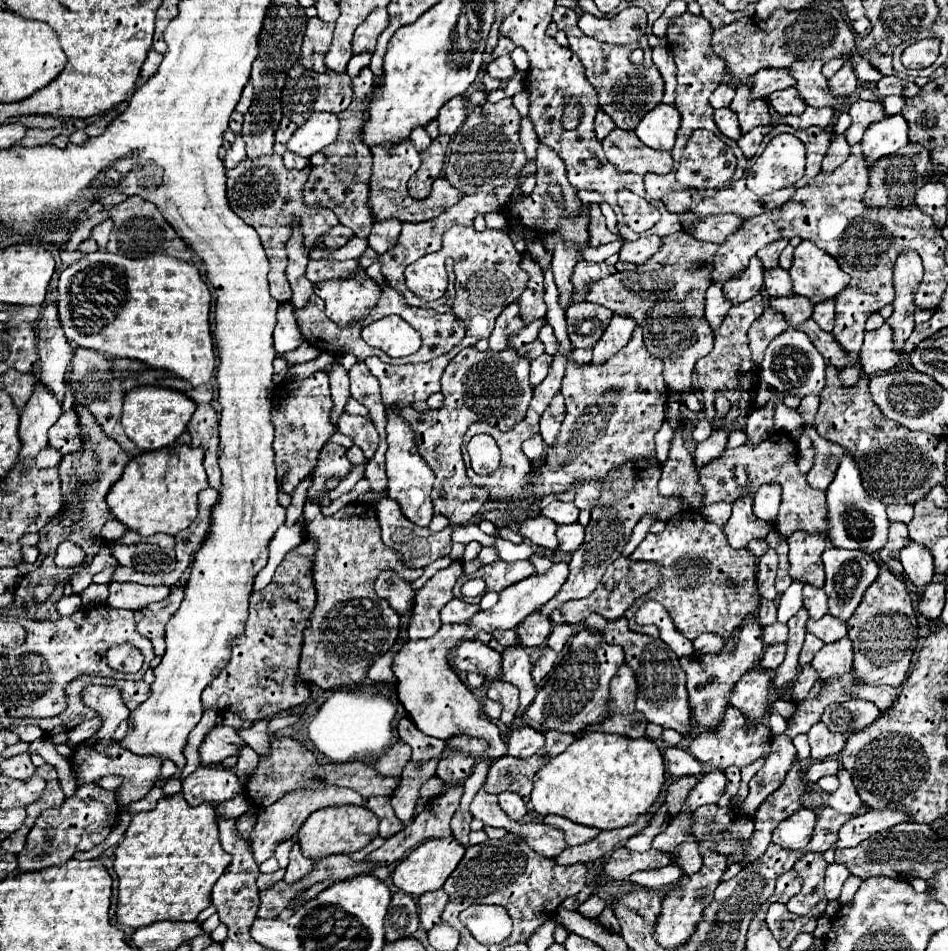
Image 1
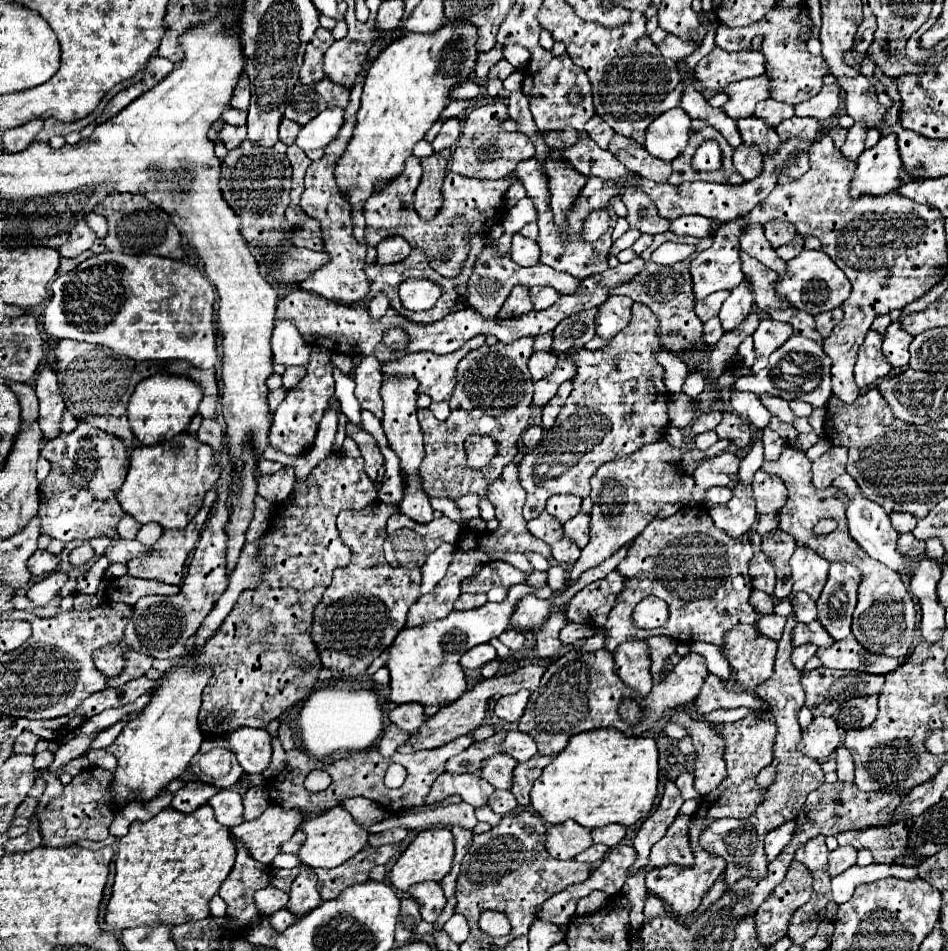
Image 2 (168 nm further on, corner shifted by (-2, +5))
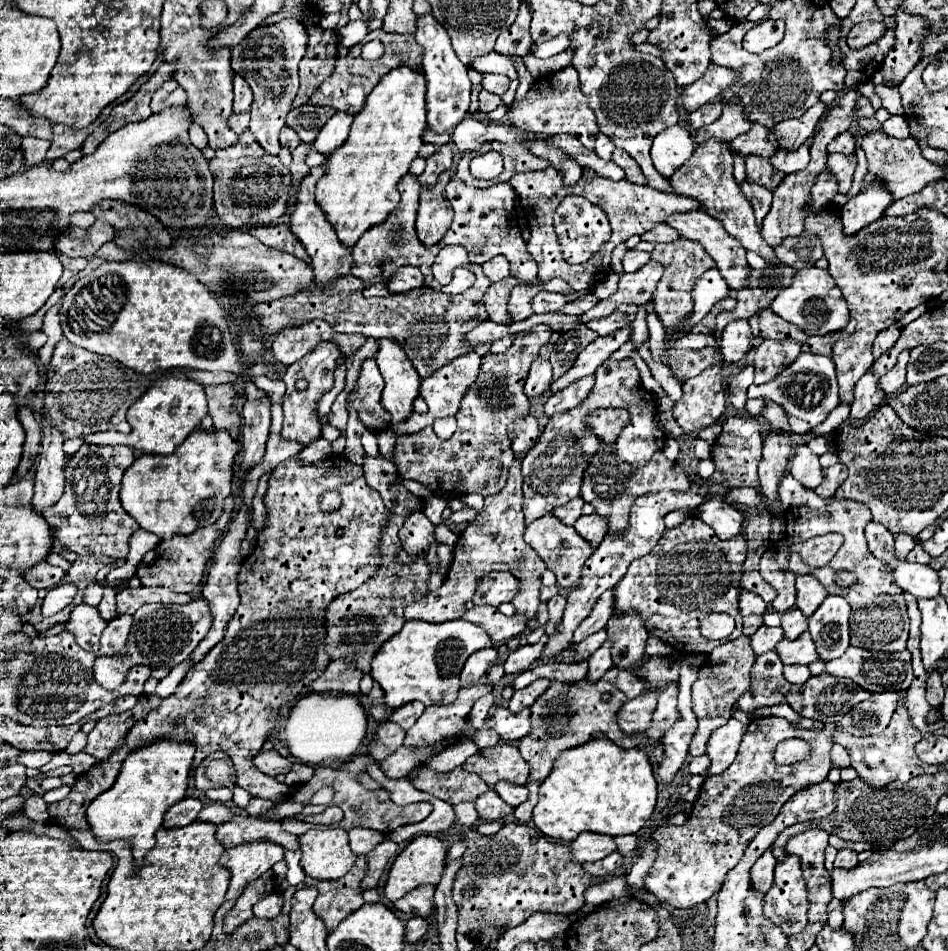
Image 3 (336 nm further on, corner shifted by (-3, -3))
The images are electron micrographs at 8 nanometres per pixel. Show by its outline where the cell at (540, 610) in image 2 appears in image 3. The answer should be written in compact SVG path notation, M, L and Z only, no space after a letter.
M514 460L508 472L506 486L486 498L484 514L476 516L476 522L470 524L460 536L454 546L454 562L452 568L444 580L444 584L436 592L428 592L422 600L416 604L410 604L404 612L406 620L424 620L424 622L448 622L454 618L462 618L466 612L464 604L474 596L476 578L486 576L492 570L504 570L512 572L520 580L518 594L514 596L512 604L516 608L516 614L522 614L530 620L536 618L538 604L540 604L540 576L546 570L544 560L536 554L534 548L530 548L524 542L524 512L522 512L522 474L520 474L520 460Z

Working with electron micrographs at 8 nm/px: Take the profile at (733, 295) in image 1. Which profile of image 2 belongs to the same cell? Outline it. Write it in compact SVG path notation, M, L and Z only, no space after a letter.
M741 282L741 286L737 286L735 290L731 290L731 296L723 302L721 312L719 312L719 320L725 332L735 330L745 316L751 312L753 308L753 292L749 288L749 282Z

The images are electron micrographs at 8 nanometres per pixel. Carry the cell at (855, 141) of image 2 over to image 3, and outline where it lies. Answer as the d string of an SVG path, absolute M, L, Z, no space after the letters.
M830 154L828 168L832 168L832 172L836 172L840 192L848 192L852 186L852 176L854 176L854 168L856 168L856 154L850 154L850 156Z

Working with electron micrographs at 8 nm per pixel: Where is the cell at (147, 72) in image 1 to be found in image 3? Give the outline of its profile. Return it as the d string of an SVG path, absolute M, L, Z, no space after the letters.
M166 80L152 96L152 112L160 112L168 106L184 106L186 104L186 92L180 88L176 80Z

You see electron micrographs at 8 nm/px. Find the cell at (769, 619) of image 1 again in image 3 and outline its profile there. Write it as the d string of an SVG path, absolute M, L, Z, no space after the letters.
M742 590L742 594L740 594L740 614L742 616L752 616L752 614L764 616L766 610L768 610L768 606L760 596L756 596L748 590Z

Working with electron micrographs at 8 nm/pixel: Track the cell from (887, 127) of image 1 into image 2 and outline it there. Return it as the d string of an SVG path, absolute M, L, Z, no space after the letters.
M889 134L885 138L879 140L879 144L871 150L865 150L859 160L857 160L857 170L855 176L851 180L851 198L859 198L859 196L885 196L887 192L893 192L901 186L901 158L897 152L897 142L895 136Z

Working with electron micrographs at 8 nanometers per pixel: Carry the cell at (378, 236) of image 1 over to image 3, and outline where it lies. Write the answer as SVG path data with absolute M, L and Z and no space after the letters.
M400 266L396 268L396 272L390 276L386 284L390 292L408 292L424 284L424 276L416 266Z

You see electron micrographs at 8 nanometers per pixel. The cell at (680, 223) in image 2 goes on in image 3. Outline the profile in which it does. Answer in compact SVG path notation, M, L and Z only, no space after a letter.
M658 224L652 232L646 232L642 236L642 240L648 240L648 242L674 242L678 238L680 238L680 234L668 224Z

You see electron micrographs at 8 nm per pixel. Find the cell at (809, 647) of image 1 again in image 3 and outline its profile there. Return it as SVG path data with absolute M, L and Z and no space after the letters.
M788 664L784 666L784 678L790 684L804 684L810 678L810 670L804 664Z

